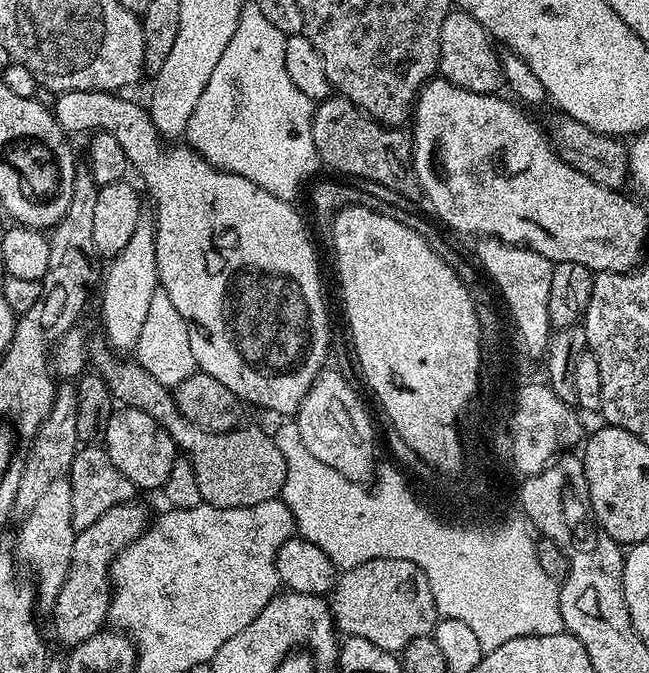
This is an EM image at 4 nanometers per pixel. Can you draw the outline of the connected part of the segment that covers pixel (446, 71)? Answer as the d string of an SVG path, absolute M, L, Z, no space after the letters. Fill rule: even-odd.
M450 10L446 14L446 22L442 22L438 72L454 86L471 92L496 94L504 84L504 71L500 65L497 45L473 16L459 10Z

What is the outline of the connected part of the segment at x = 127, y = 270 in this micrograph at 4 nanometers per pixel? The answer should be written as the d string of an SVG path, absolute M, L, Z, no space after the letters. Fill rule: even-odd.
M141 215L140 221L138 222L138 226L134 229L134 235L130 237L130 242L127 243L125 248L122 250L122 254L118 254L117 256L111 257L109 264L112 265L110 265L109 268L107 265L106 271L103 273L102 276L102 287L99 289L98 292L98 300L100 296L100 320L102 323L104 323L104 336L106 339L108 339L109 344L107 344L107 347L109 349L115 350L117 353L120 354L128 354L131 353L128 351L133 351L133 349L136 348L136 343L138 342L138 334L142 332L142 322L146 320L146 313L150 310L150 298L154 298L154 294L158 290L158 277L156 274L156 222L151 215Z

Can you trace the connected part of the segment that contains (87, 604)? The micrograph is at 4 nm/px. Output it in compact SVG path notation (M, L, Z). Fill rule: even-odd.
M140 502L119 504L98 522L86 526L86 530L76 533L74 538L74 554L70 562L70 570L66 574L66 582L62 582L62 590L58 590L56 604L50 610L52 628L56 636L67 646L75 646L86 642L105 627L108 619L108 607L112 601L112 585L110 573L112 561L130 542L137 540L150 523L150 515Z

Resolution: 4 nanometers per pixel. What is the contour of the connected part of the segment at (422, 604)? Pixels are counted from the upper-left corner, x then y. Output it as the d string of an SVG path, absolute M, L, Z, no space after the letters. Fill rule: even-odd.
M374 558L339 573L330 596L332 622L345 637L357 636L382 646L382 650L403 653L414 638L433 635L438 613L430 582L414 562L402 558Z

